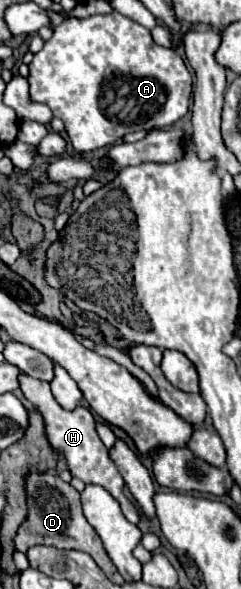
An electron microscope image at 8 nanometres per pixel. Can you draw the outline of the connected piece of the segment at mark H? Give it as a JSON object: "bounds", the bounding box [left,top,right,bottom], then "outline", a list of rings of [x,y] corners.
{"bounds":[20,374,140,524],"outline":[[[26,374],[20,376],[20,388],[22,388],[24,396],[42,414],[42,418],[44,418],[44,434],[46,434],[50,446],[54,448],[54,452],[58,452],[66,460],[70,474],[74,478],[80,478],[86,484],[100,484],[100,486],[104,486],[120,502],[124,516],[132,524],[138,524],[140,522],[140,512],[132,504],[132,500],[128,500],[124,496],[124,478],[116,470],[114,462],[108,458],[108,450],[106,450],[106,446],[102,444],[102,440],[98,438],[98,434],[94,430],[94,416],[92,416],[90,408],[78,406],[76,410],[64,410],[56,402],[56,398],[52,396],[52,390],[50,390],[50,384],[48,382],[38,380],[38,378],[32,378],[32,376],[26,376]]]}

